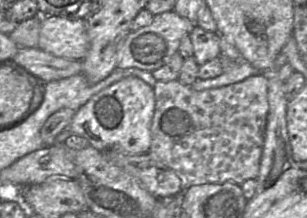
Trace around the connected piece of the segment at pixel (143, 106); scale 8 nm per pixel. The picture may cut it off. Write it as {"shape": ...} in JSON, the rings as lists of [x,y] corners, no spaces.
{"shape":[[[129,76],[113,83],[81,106],[68,127],[102,152],[118,148],[128,155],[147,154],[151,145],[151,124],[155,109],[154,87],[142,79]]]}

